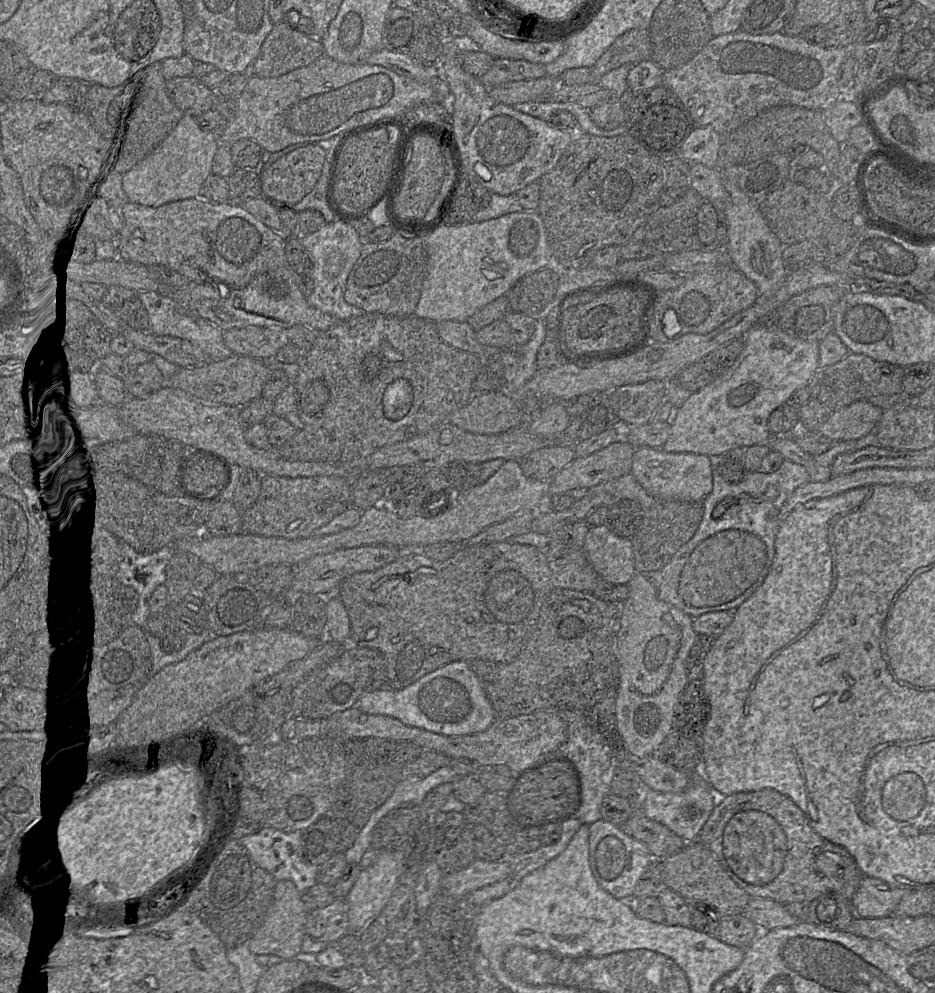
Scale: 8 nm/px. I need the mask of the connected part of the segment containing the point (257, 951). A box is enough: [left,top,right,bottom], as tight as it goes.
[247,880,308,960]

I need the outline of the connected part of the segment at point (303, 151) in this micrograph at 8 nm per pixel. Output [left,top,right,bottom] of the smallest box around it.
[260,142,326,203]

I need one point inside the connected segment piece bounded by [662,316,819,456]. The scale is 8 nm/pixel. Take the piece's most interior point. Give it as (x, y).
(732, 411)

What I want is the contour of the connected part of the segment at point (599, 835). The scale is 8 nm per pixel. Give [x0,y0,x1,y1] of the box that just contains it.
[589,820,654,900]

